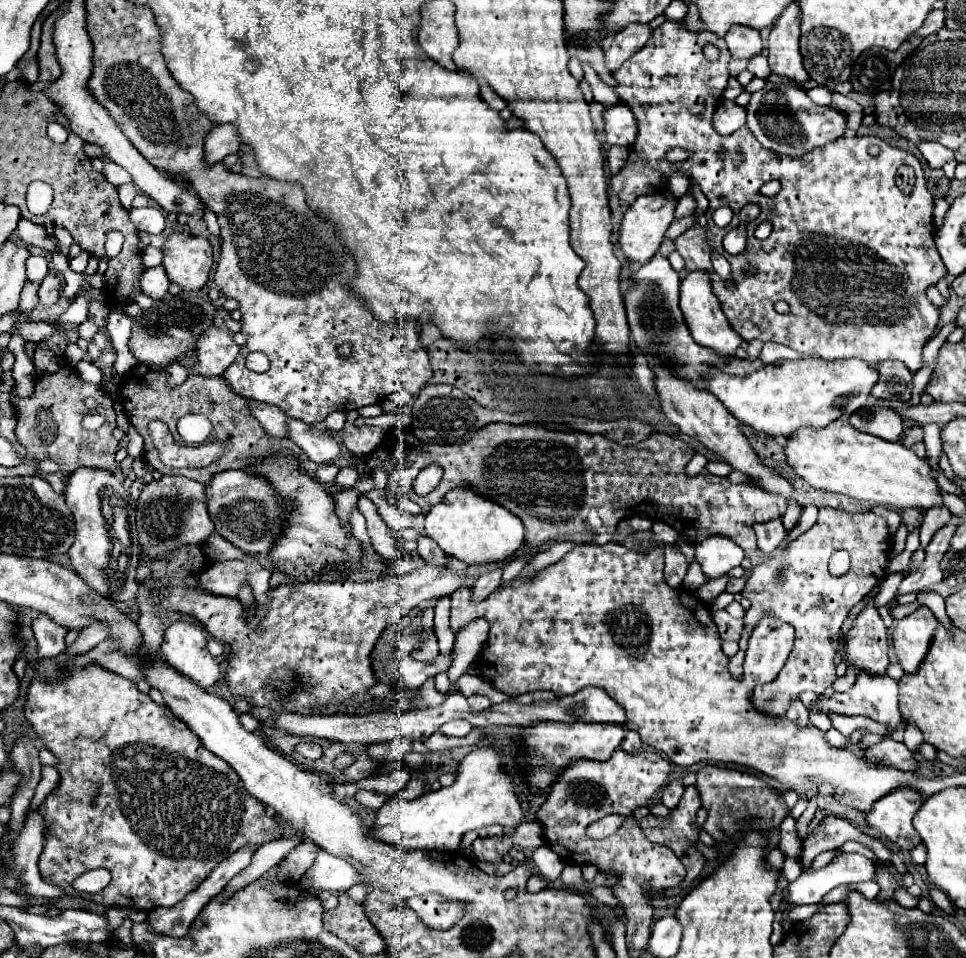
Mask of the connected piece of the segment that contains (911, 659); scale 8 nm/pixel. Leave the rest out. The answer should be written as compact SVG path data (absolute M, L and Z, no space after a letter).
M925 606L917 608L913 614L897 622L897 628L893 632L893 650L907 674L917 672L921 660L925 660L937 626L937 618Z

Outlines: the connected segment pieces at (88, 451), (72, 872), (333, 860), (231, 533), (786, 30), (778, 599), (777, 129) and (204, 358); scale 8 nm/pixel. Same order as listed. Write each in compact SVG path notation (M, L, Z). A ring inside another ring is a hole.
M63 368L55 374L45 374L37 378L35 394L31 398L15 398L11 396L11 402L17 410L17 428L15 434L19 442L25 446L27 454L33 456L37 462L51 458L59 464L59 472L63 478L67 478L73 470L85 466L85 468L105 468L107 472L117 472L119 464L115 462L115 452L119 450L119 442L113 438L115 428L115 412L113 412L113 400L101 390L101 386L93 386L83 382L71 368ZM93 396L99 402L97 412L105 418L105 424L95 430L87 432L81 428L81 420L87 410L85 398Z
M59 656L59 658L51 658L51 660L43 660L37 664L37 678L33 680L31 688L29 688L29 698L27 698L27 706L25 706L25 716L27 720L33 724L37 738L43 742L45 748L49 748L57 758L57 770L61 774L61 782L57 786L57 790L53 794L47 796L47 800L39 806L39 814L45 820L45 846L43 846L43 854L41 854L41 863L38 864L41 876L45 882L61 886L63 892L67 892L67 896L71 898L83 898L95 904L103 904L105 908L137 908L137 910L153 910L159 906L173 906L177 902L181 902L193 888L197 888L213 868L217 868L217 864L221 860L225 860L225 856L229 856L229 852L237 852L237 848L243 848L245 844L253 844L253 848L259 848L271 840L281 838L283 828L279 826L275 816L269 816L265 812L265 806L255 798L249 796L249 792L243 788L237 772L233 772L233 768L229 768L229 764L225 764L225 760L221 760L219 756L215 756L213 752L209 752L201 740L189 730L189 726L181 720L177 720L171 710L167 706L159 706L155 704L147 694L139 692L137 686L127 680L121 678L105 668L99 668L97 664L91 664L87 668L75 668L73 670L65 670L59 666L61 660L67 660L69 656ZM93 868L107 868L111 872L111 882L107 884L107 888L103 888L99 894L85 894L85 892L77 892L71 888L71 882L81 876L87 870Z
M319 850L315 862L303 874L303 878L299 880L299 886L305 892L319 894L323 890L327 890L327 892L345 892L345 890L349 890L351 886L355 886L359 882L361 882L359 872L347 860L331 856L325 850Z
M225 470L209 480L205 494L209 496L209 516L213 518L213 526L225 540L251 556L269 552L289 510L277 500L277 496L273 496L273 488L267 480L245 470Z
M787 4L785 12L775 20L767 50L769 50L769 66L775 74L793 78L799 86L809 82L809 76L803 68L803 58L799 52L799 24L801 24L801 12L799 4Z
M823 506L819 508L817 522L805 534L793 540L787 548L781 548L777 556L751 570L741 592L751 602L751 608L747 610L745 630L739 640L741 650L729 660L731 674L741 674L749 636L761 616L777 616L795 628L795 648L787 660L787 666L783 666L773 682L759 684L753 692L751 700L757 710L769 716L785 716L791 698L797 698L799 692L813 690L815 694L823 694L825 688L835 682L835 648L831 644L831 636L839 634L839 628L851 608L885 578L891 546L889 538L887 520L873 512L849 514ZM837 550L847 550L851 554L851 568L839 578L831 576L827 570L829 556ZM779 568L783 568L781 576L777 576Z
M765 82L765 86L759 92L751 94L747 110L747 128L755 134L755 138L761 142L763 148L785 154L791 158L803 156L805 152L811 152L813 148L821 148L845 134L847 118L843 112L831 108L831 106L819 106L815 104L811 112L791 108L787 98L809 98L803 88L787 86L787 84L773 84Z
M215 324L197 342L199 362L193 372L201 372L203 376L221 376L225 368L237 358L237 354L239 346L233 342L231 332Z

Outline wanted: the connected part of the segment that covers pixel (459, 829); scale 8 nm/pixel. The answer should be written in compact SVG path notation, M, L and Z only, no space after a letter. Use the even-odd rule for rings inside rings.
M477 748L465 756L457 780L449 788L423 794L415 800L389 798L377 812L369 836L389 842L401 852L437 850L455 852L467 830L500 824L508 832L523 822L523 810L515 796L515 780L501 770L501 756L493 748Z

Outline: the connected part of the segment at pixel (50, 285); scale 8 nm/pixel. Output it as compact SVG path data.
M47 274L45 280L41 282L41 288L39 288L39 300L45 304L45 306L51 306L59 300L59 294L61 294L61 280L59 276L55 274Z

